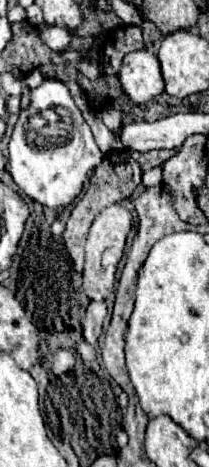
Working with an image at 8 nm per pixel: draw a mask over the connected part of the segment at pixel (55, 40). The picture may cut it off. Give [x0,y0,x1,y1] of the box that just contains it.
[39,26,71,52]

